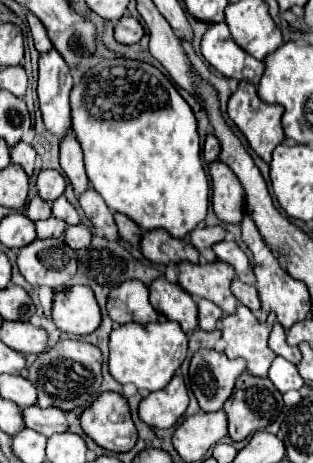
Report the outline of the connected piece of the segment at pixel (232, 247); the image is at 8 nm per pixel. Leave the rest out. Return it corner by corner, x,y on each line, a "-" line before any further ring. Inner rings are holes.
220,241
218,245
214,245
214,253
218,255
218,259
230,263
236,269
236,277
242,277
242,275
248,275
250,273
248,257
236,245
236,241

